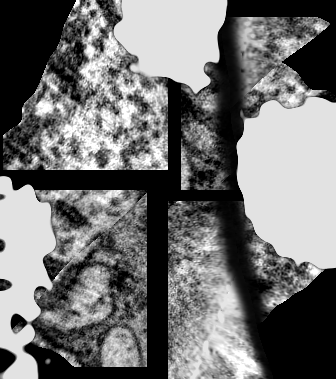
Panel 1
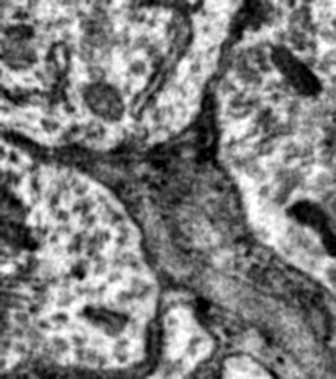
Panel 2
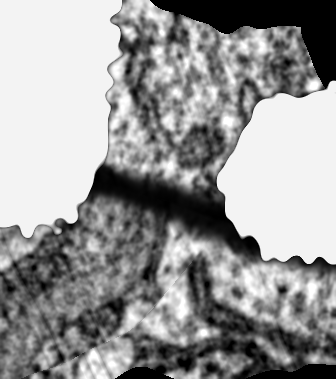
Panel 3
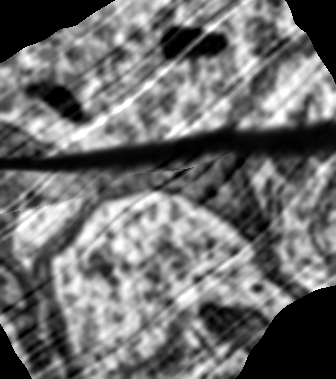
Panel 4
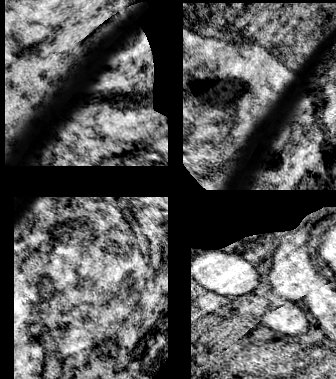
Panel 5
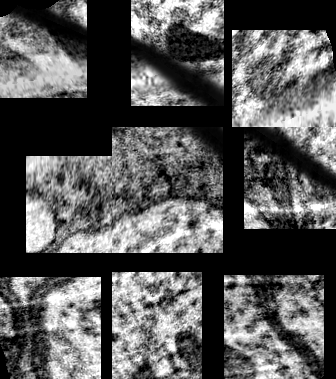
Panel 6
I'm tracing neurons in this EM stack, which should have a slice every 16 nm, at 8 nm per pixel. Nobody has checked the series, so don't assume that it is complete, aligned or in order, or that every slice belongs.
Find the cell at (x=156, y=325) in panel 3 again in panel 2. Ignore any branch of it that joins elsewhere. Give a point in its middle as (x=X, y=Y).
(x=184, y=346)

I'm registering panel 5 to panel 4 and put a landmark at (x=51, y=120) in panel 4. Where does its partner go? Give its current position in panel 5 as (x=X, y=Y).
(x=218, y=67)

